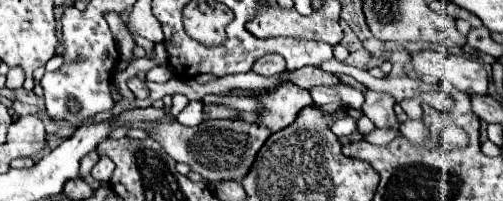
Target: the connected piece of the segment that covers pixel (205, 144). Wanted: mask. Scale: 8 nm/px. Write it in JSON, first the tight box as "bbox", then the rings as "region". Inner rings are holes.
{"bbox":[150,119,272,185],"region":[[[206,119],[196,127],[184,127],[178,121],[160,123],[158,127],[150,129],[154,141],[158,141],[164,151],[178,163],[186,163],[190,171],[198,173],[206,183],[214,185],[220,181],[238,181],[250,171],[260,147],[272,135],[266,127],[258,127],[238,119]]]}

